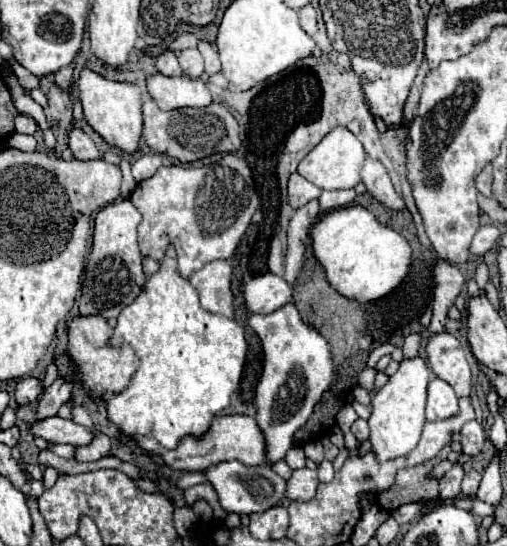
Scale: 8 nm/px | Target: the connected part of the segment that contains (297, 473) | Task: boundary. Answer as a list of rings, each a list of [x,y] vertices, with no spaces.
[[[294,469],[292,477],[288,479],[288,489],[286,489],[286,497],[290,497],[292,501],[310,501],[316,493],[318,487],[318,475],[316,469]]]

